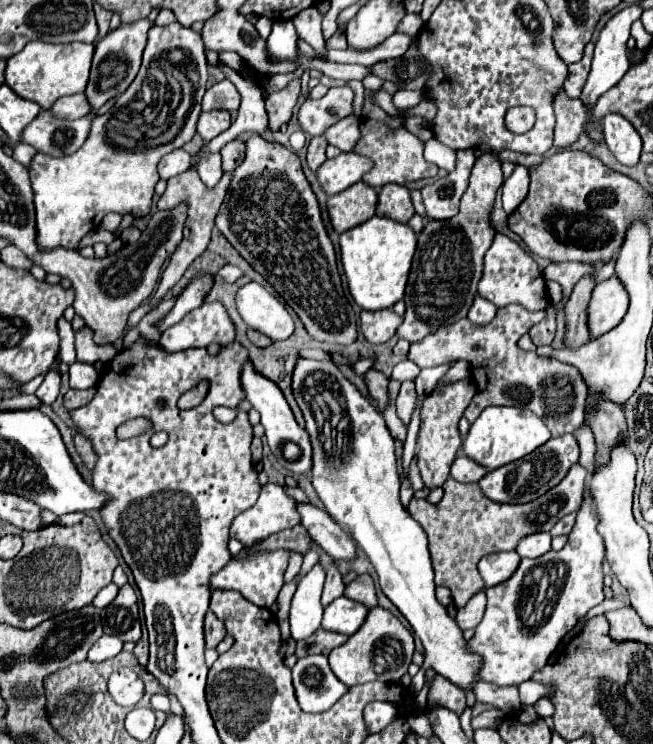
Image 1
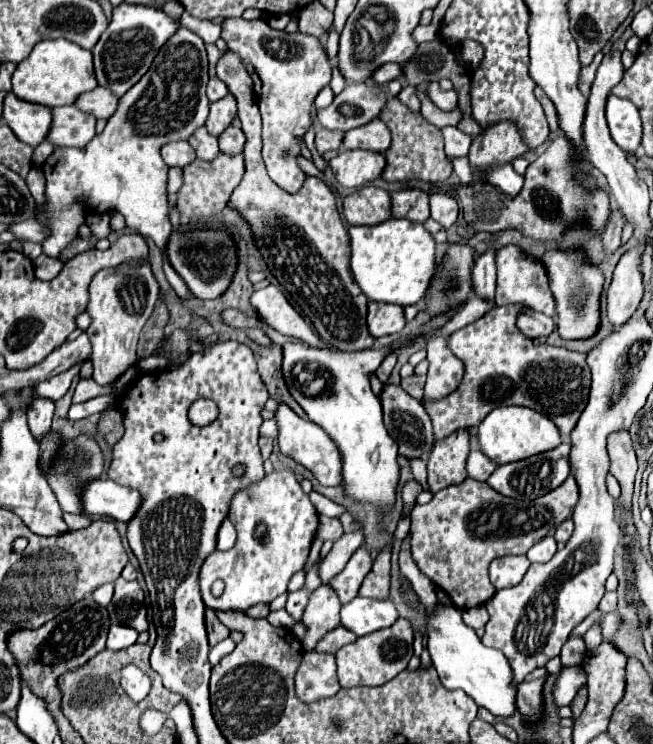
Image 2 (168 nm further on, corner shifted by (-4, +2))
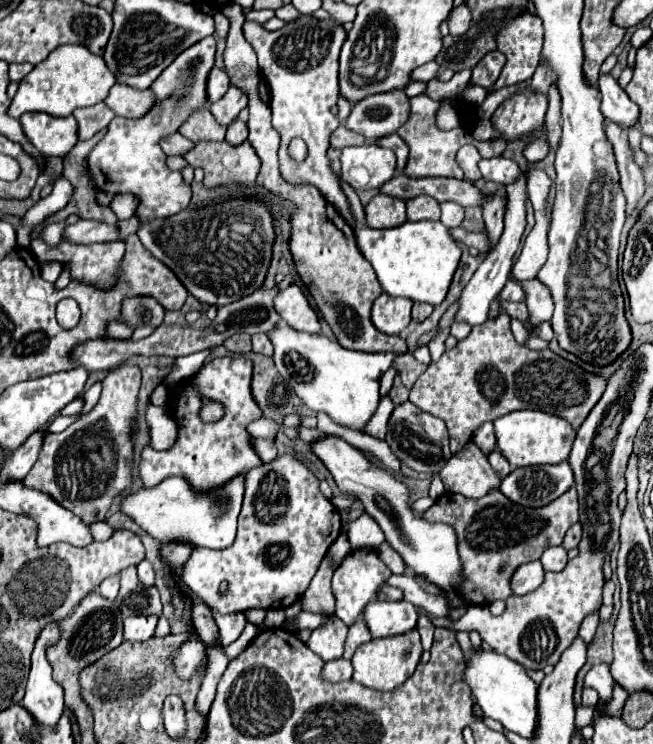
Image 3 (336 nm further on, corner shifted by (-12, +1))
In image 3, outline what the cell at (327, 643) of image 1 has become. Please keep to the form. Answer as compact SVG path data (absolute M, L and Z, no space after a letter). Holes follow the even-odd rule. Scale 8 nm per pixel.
M358 619L354 625L350 625L350 631L348 631L348 637L346 637L346 643L344 643L344 655L342 657L344 659L352 659L356 647L362 645L362 643L366 643L366 641L370 641L370 639L372 639L372 635L370 635L368 627L364 625L362 619Z

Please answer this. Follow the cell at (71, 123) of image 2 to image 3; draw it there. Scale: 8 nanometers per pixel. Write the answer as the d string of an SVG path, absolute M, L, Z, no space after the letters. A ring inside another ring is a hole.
M104 103L76 109L72 115L78 121L78 141L86 141L86 139L94 137L100 129L108 127L110 121L114 119L114 113Z

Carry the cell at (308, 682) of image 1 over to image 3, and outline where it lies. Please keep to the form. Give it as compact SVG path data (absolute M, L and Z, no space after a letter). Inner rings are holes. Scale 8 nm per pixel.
M332 659L332 661L326 661L324 667L322 667L322 673L320 677L328 683L340 683L340 681L348 681L352 679L352 663L346 661L346 659Z

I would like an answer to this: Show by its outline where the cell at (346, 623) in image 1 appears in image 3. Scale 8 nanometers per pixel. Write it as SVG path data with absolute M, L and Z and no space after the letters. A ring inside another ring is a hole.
M370 601L364 607L364 621L372 637L400 635L416 627L418 611L408 601Z

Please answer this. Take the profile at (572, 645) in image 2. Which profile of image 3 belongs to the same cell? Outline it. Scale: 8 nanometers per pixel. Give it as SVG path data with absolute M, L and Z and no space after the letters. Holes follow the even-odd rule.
M596 613L596 615L588 615L588 619L584 619L582 625L580 625L578 637L580 637L586 645L590 645L592 639L594 639L594 635L596 635L596 627L598 627L598 613Z

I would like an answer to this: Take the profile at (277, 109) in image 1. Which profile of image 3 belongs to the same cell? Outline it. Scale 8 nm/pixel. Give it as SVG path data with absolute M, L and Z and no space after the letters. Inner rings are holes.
M302 15L294 23L278 31L266 31L260 23L244 23L244 37L258 53L260 71L270 89L270 109L272 109L272 127L280 133L280 173L288 183L310 183L320 189L320 193L340 211L340 215L350 223L352 211L346 195L338 185L338 175L332 173L326 151L330 147L330 133L340 125L330 107L336 105L340 97L338 85L338 55L346 39L342 25L328 21L316 21L310 15ZM318 29L318 45L316 45ZM292 137L300 137L308 145L308 157L302 163L296 163L288 157L288 143Z

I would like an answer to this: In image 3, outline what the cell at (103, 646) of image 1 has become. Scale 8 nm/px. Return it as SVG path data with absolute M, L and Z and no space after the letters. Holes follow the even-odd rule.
M126 617L124 619L124 641L148 641L154 635L158 617Z

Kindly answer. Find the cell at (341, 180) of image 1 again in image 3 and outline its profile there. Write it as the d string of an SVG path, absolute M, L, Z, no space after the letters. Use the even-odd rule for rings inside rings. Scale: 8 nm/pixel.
M378 145L344 147L340 163L342 179L356 191L378 189L396 173L396 155Z

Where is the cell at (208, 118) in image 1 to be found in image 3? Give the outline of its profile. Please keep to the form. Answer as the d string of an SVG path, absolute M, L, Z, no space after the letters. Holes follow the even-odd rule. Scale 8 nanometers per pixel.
M230 87L220 101L210 105L210 113L214 115L214 119L220 125L228 127L238 117L238 113L246 107L246 103L248 103L248 99L246 99L244 91L240 91L238 87Z

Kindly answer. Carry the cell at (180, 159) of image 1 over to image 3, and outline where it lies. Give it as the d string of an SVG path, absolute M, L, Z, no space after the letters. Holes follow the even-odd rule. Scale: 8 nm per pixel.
M176 133L176 135L170 135L170 137L162 139L160 147L162 147L162 151L166 155L180 155L180 157L184 157L188 151L194 149L194 143L184 139L180 133Z

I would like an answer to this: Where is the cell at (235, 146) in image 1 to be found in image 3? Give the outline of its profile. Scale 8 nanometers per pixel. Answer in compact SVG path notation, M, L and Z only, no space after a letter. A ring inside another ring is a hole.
M236 119L236 121L232 121L232 123L228 125L226 141L228 141L230 145L240 145L240 143L246 141L246 137L248 137L248 127L246 127L246 123L242 123L240 119Z

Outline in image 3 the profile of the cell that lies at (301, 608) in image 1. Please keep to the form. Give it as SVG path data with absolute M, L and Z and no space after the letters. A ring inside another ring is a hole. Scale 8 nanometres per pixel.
M362 513L356 521L350 523L348 539L350 539L352 549L362 549L362 547L368 547L368 545L378 547L378 545L382 545L386 541L384 533L378 527L378 523L366 513Z

